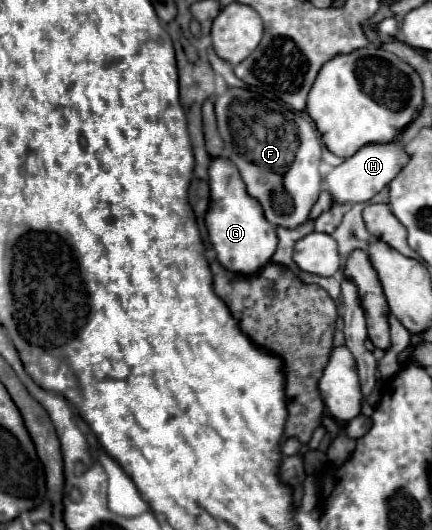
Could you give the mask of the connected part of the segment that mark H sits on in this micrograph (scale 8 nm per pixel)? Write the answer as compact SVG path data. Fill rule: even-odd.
M401 135L389 143L369 143L363 145L353 157L345 159L339 167L335 167L325 177L325 185L333 195L335 203L363 203L369 201L373 195L377 195L381 189L385 189L407 163L409 153L401 143Z

